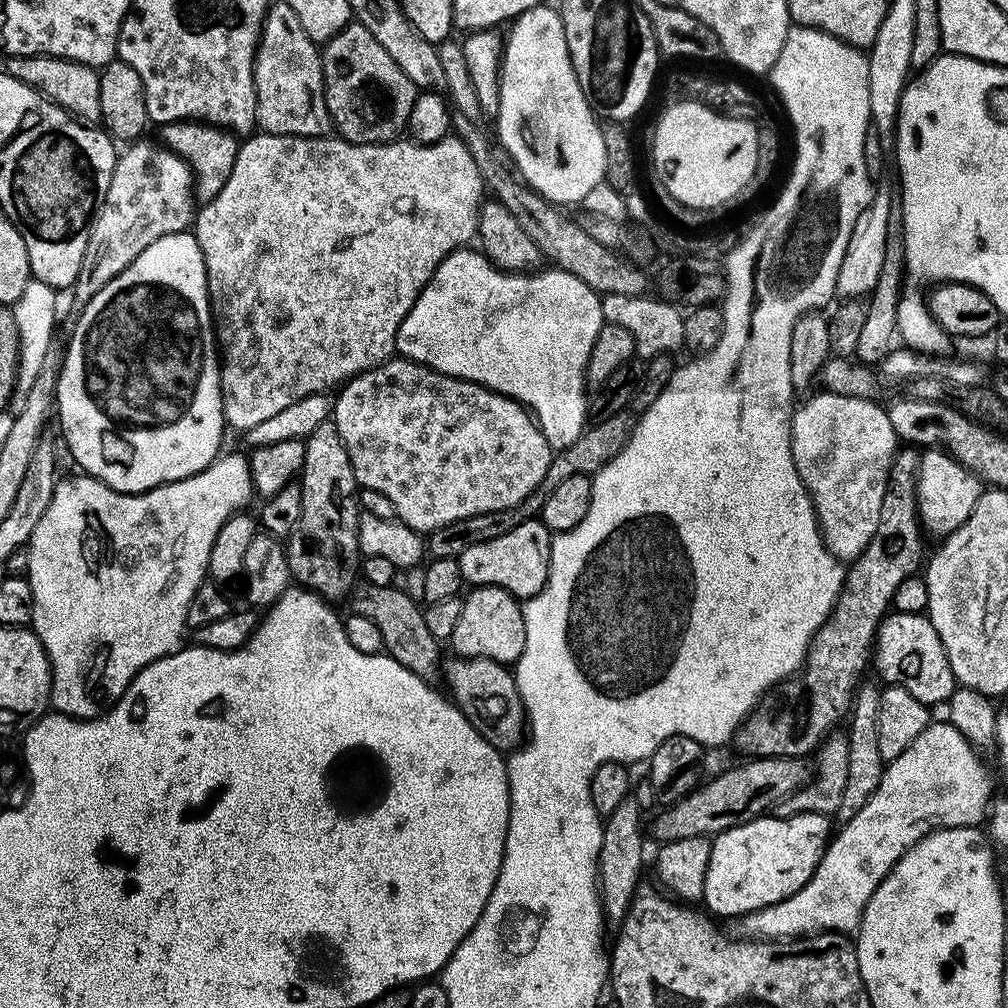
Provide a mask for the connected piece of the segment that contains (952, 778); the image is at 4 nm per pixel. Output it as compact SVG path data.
M943 722L944 724L929 723L926 730L922 730L922 734L918 734L918 738L914 738L914 742L910 742L910 746L906 746L906 750L902 750L902 754L898 754L898 758L887 761L882 774L882 782L878 782L878 790L874 790L874 794L870 794L870 802L866 802L866 806L862 806L862 810L858 810L858 814L854 814L843 825L844 829L840 833L833 835L828 841L828 847L824 849L824 857L820 860L820 865L814 870L812 877L806 882L806 886L802 886L802 890L795 892L790 898L786 898L777 904L766 906L757 912L747 912L742 918L744 924L743 935L753 940L771 940L773 942L787 941L789 938L803 938L811 936L818 932L839 932L841 934L852 934L859 929L860 919L864 913L866 902L870 902L870 898L874 894L874 890L878 890L880 883L886 878L886 874L890 874L890 870L902 858L902 854L906 854L919 840L924 836L929 836L938 828L975 828L983 825L986 820L986 813L989 811L990 805L994 799L994 791L992 792L992 780L988 777L988 768L979 760L977 749L973 748L971 742L965 738L956 729L951 722Z

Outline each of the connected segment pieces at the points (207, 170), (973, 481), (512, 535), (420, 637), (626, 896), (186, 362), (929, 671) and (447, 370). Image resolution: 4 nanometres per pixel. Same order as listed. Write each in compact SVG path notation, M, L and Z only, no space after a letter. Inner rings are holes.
M179 120L173 124L159 125L159 139L165 148L178 154L192 167L194 196L201 205L206 205L230 182L230 170L234 170L234 158L238 158L241 141L235 132L219 128L217 124L205 124L203 120Z
M925 447L920 453L918 470L918 510L921 525L936 538L949 536L974 510L978 498L986 490L980 476L964 467L941 447ZM929 528L929 529L928 529Z
M533 518L514 526L507 534L498 534L498 538L490 538L490 542L478 542L478 546L466 546L458 554L462 574L469 585L493 584L504 588L517 598L536 596L548 577L550 566L550 550L553 533L539 520Z
M360 580L353 585L348 596L349 602L349 611L353 615L370 618L374 622L381 631L385 653L394 658L399 665L406 666L416 677L431 684L441 677L440 642L427 629L423 609L401 587L374 586L365 580Z
M628 795L622 798L622 802L618 802L617 809L613 810L611 814L603 821L604 833L602 834L602 846L600 847L600 854L596 857L596 878L598 887L600 889L600 906L604 910L607 923L612 926L618 926L624 921L624 915L627 914L629 906L632 904L632 899L636 896L636 890L641 885L640 871L644 868L644 840L646 841L645 833L642 831L642 824L640 828L640 816L642 816L642 809L638 806L635 795Z
M185 230L166 234L158 242L150 242L118 278L106 282L98 294L94 294L83 305L80 317L76 320L76 329L72 332L72 341L66 344L64 365L58 378L54 408L60 411L60 428L64 431L64 440L68 443L68 452L81 464L83 471L110 486L116 492L148 492L160 484L169 484L175 480L185 480L211 466L212 461L221 455L220 439L226 433L222 390L220 389L220 362L218 359L218 341L214 335L214 312L208 302L208 275L204 269L202 250L195 235Z
M893 611L885 616L876 633L874 668L875 664L880 671L879 679L885 685L901 684L914 694L914 698L918 698L918 702L929 706L943 705L958 687L942 646L942 638L938 638L938 630L934 630L924 614Z
M465 246L454 251L445 256L444 261L438 265L436 273L428 279L428 285L421 290L420 297L414 302L410 314L406 314L406 318L400 324L396 335L396 352L403 359L413 360L415 364L424 364L427 368L433 368L435 372L441 372L459 380L469 380L484 388L494 390L498 394L509 396L512 400L523 404L532 413L546 442L552 449L559 450L570 446L583 434L590 420L590 396L586 391L584 375L590 362L590 350L594 350L594 342L606 322L600 305L601 297L582 279L558 267L548 266L535 272L503 272L500 268L495 268L483 252L479 250L471 252L470 249L471 247Z

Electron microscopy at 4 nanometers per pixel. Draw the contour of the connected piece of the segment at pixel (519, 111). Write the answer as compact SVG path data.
M555 7L531 8L511 21L508 30L508 36L506 32L503 37L504 54L500 57L500 105L494 114L500 144L508 151L507 159L519 179L538 195L555 206L579 205L594 186L605 181L606 142L602 142L601 121L585 98L570 62L562 18Z

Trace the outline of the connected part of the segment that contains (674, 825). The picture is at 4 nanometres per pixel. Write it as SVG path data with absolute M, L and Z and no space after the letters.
M766 756L743 762L720 773L705 787L699 785L673 806L665 807L649 828L647 825L647 835L660 844L678 841L679 838L715 836L767 813L814 778L814 768L807 757Z

